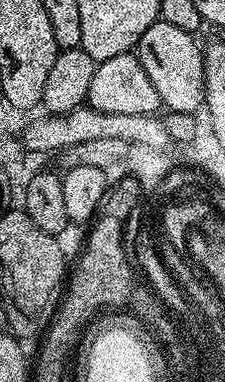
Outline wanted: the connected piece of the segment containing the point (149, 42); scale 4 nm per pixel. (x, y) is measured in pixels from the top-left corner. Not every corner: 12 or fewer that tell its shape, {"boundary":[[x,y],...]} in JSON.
{"boundary":[[158,18],[135,55],[170,112],[202,111],[198,37]]}

